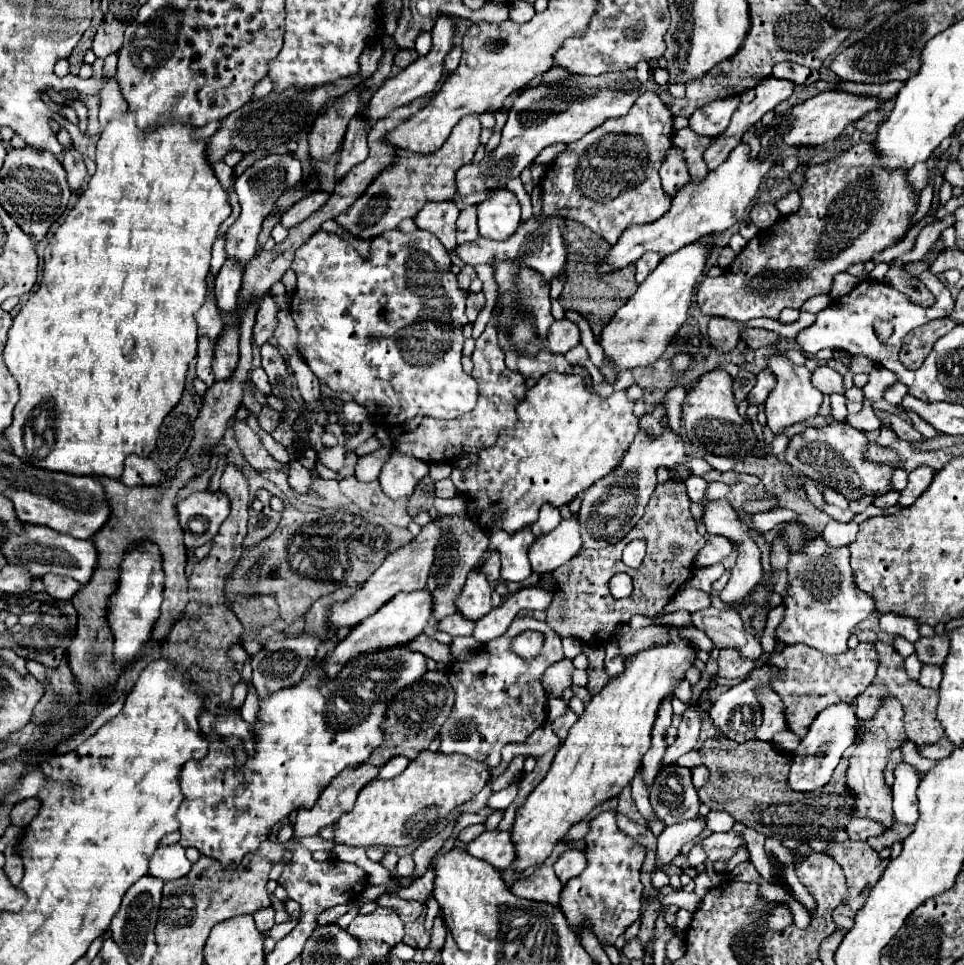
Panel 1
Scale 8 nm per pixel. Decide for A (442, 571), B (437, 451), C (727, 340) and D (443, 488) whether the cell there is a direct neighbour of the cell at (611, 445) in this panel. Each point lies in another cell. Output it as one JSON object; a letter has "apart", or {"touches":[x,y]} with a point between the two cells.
{"A":{"touches":[475,524]},"B":{"touches":[505,426]},"C":"apart","D":{"touches":[453,484]}}

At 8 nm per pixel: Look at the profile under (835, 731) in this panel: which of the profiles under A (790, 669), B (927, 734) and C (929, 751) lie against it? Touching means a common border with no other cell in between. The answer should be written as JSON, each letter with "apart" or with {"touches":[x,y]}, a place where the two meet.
{"A":{"touches":[822,711]},"B":{"touches":[855,710]},"C":"apart"}

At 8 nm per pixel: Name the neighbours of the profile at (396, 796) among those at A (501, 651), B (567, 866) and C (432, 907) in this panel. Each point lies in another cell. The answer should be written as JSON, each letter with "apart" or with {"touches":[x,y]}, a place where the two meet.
{"A":{"touches":[464,756]},"B":"apart","C":"apart"}

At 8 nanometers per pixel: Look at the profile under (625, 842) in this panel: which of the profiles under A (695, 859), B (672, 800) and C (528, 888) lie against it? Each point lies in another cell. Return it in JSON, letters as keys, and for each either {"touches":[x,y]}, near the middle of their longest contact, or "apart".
{"A":"apart","B":"apart","C":{"touches":[559,895]}}

